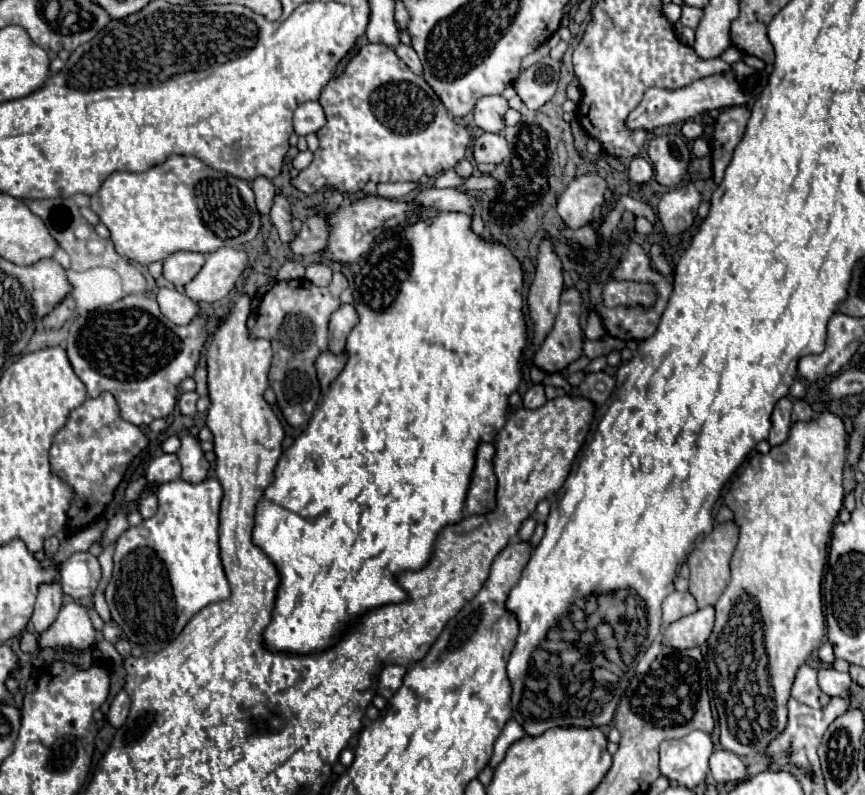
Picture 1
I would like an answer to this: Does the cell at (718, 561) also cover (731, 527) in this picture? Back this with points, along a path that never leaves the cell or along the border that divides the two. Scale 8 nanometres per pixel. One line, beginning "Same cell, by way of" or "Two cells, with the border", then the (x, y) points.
Same cell, by way of (719, 553)

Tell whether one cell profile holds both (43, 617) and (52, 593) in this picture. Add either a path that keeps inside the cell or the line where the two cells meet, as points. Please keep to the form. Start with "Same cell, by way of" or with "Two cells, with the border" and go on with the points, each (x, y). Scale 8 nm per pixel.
Same cell, by way of (47, 598)

